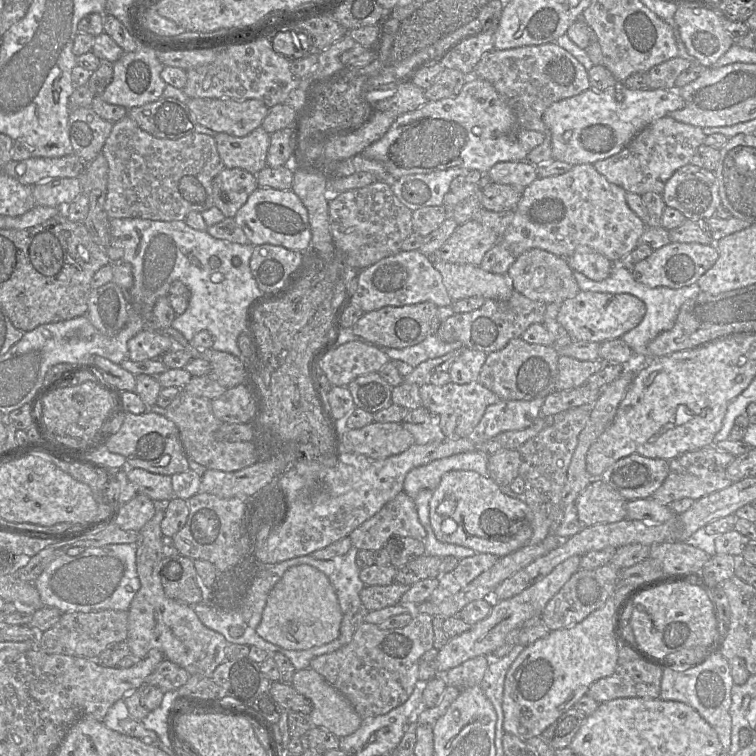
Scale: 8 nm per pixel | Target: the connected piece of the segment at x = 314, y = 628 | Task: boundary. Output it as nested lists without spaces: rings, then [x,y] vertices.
[[[308,564],[288,568],[269,592],[257,634],[288,650],[322,646],[340,635],[342,611],[336,591],[326,575]]]

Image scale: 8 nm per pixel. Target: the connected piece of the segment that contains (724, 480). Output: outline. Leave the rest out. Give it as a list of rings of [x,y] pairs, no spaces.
[[[713,443],[699,450],[683,453],[669,460],[669,474],[652,498],[656,502],[668,506],[675,500],[691,498],[696,501],[722,490],[732,484],[727,476],[727,468],[735,458],[732,454],[718,450]]]

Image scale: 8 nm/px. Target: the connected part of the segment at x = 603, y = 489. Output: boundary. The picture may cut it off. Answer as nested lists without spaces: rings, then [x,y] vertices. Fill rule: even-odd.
[[[592,479],[578,495],[574,505],[584,527],[618,522],[626,518],[626,502],[618,492],[600,479]]]

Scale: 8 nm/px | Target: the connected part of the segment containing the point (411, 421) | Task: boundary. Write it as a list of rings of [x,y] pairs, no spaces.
[[[423,406],[409,410],[401,425],[413,435],[415,444],[427,444],[446,438],[438,419]]]

